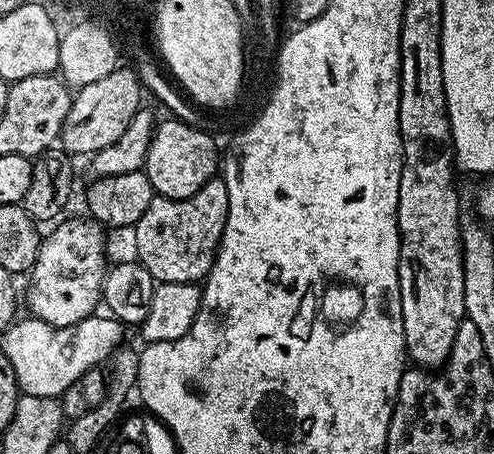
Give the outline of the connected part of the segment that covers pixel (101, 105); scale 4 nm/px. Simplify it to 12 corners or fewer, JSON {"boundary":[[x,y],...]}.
{"boundary":[[131,68],[81,87],[61,149],[92,156],[120,140],[143,105]]}

